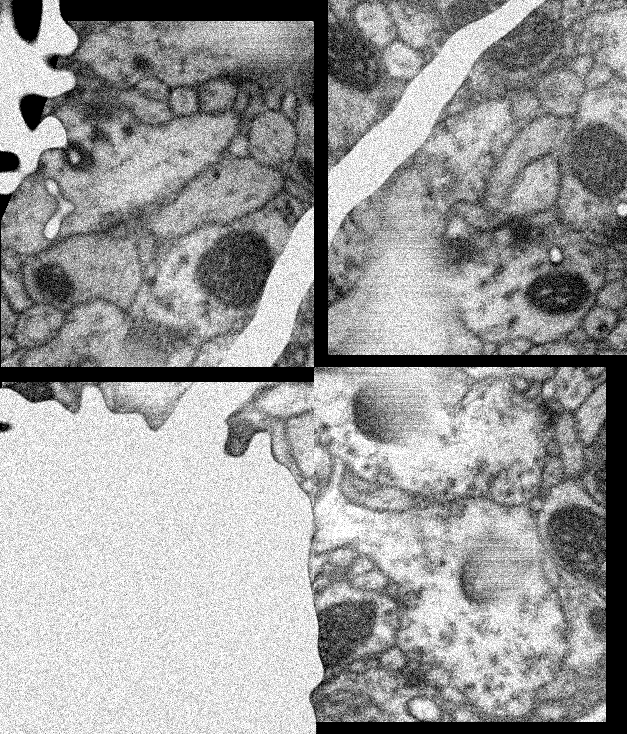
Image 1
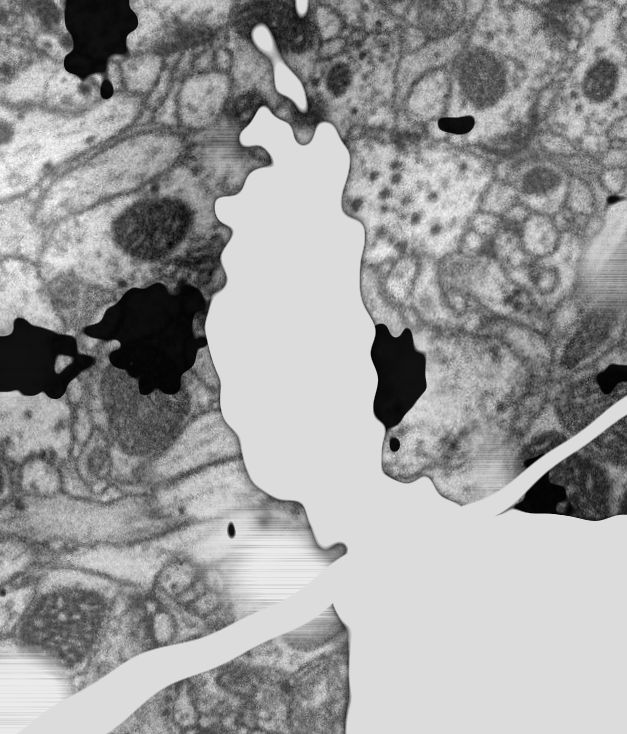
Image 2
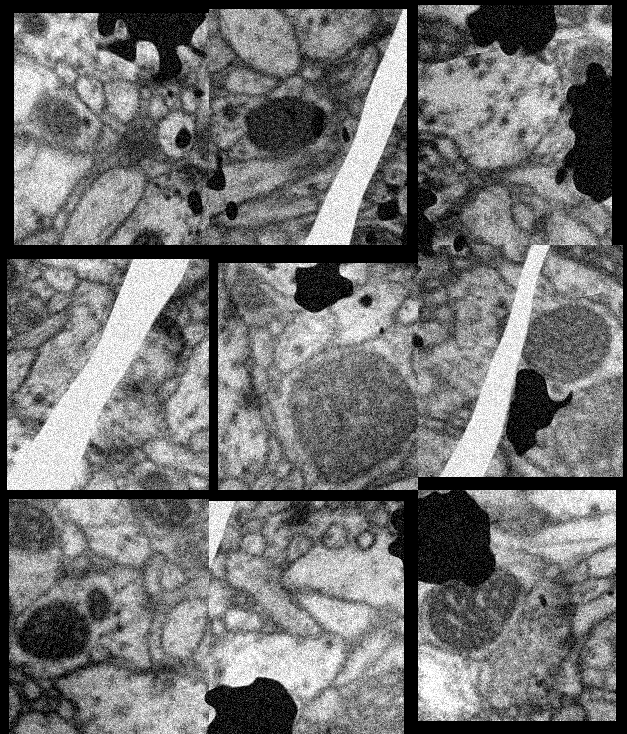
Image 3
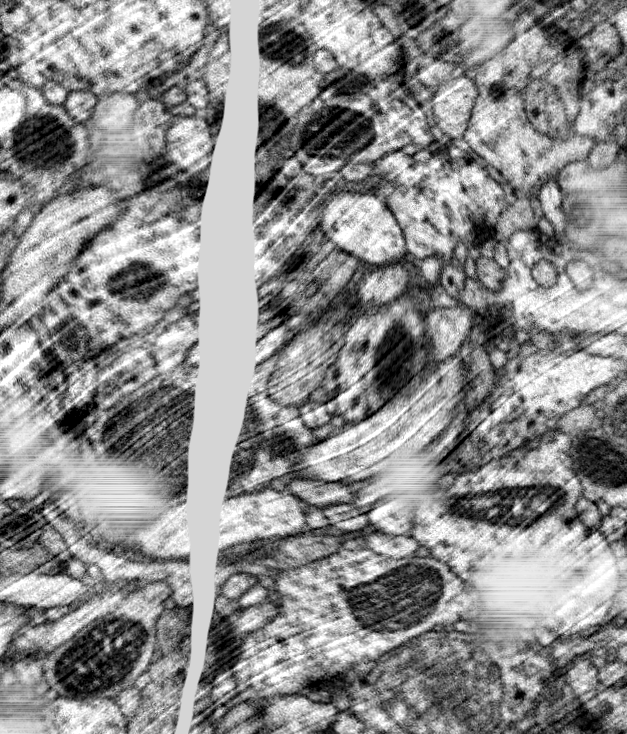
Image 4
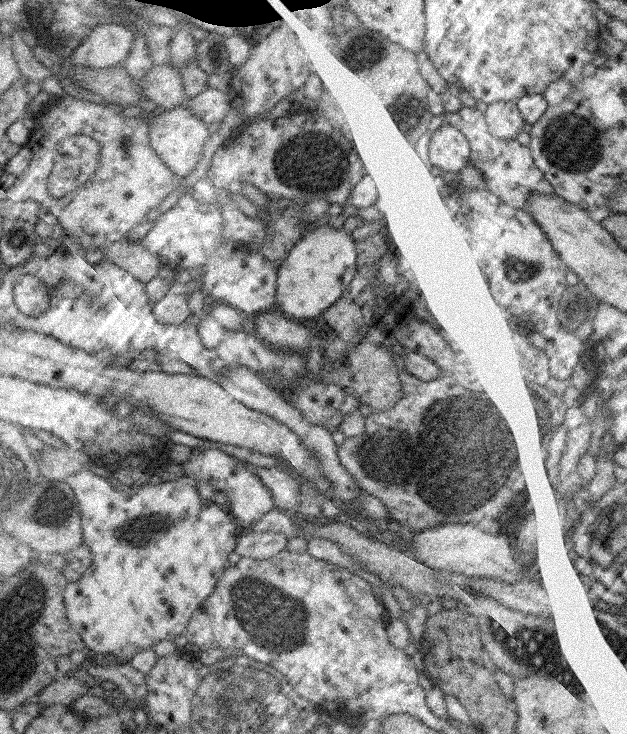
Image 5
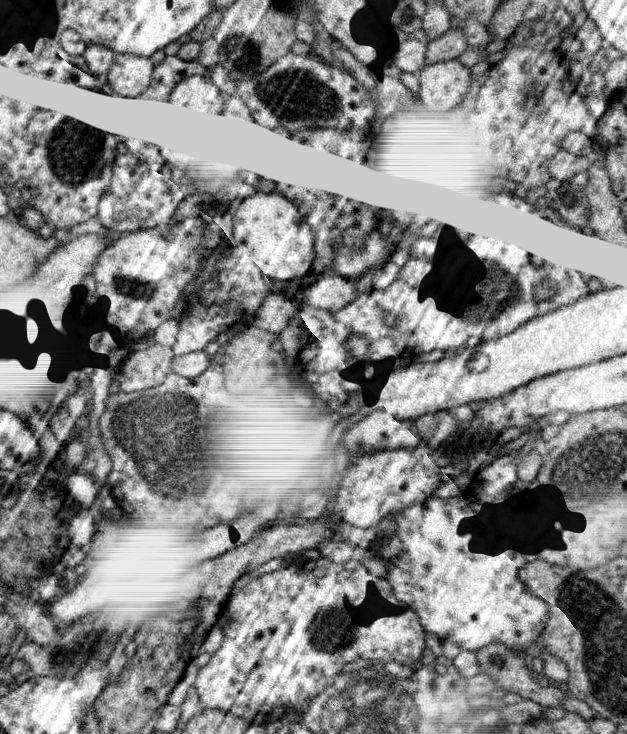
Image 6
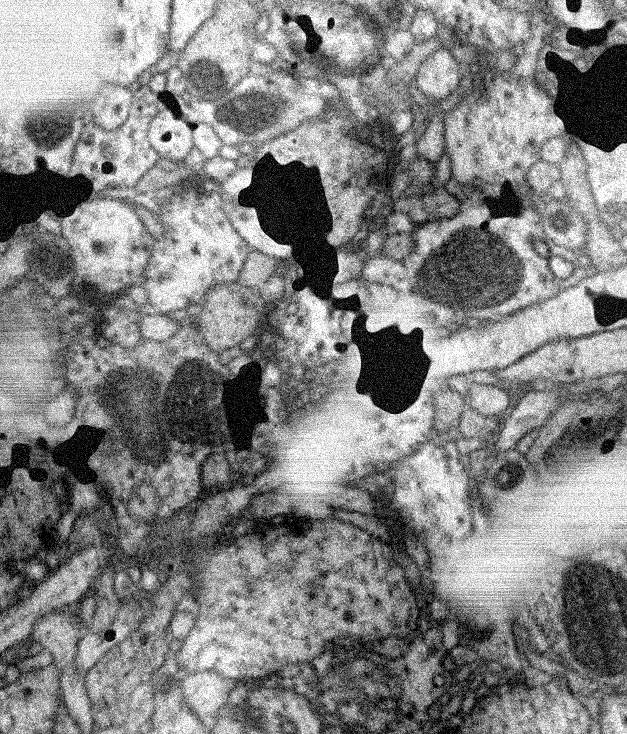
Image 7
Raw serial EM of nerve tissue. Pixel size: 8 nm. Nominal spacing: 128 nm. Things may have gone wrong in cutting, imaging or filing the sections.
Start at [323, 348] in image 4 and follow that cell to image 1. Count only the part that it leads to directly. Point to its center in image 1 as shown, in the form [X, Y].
[310, 435]

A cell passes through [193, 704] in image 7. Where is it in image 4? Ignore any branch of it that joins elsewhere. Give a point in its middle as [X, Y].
[237, 733]

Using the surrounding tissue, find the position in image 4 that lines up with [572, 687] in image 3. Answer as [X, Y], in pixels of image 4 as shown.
[232, 696]

